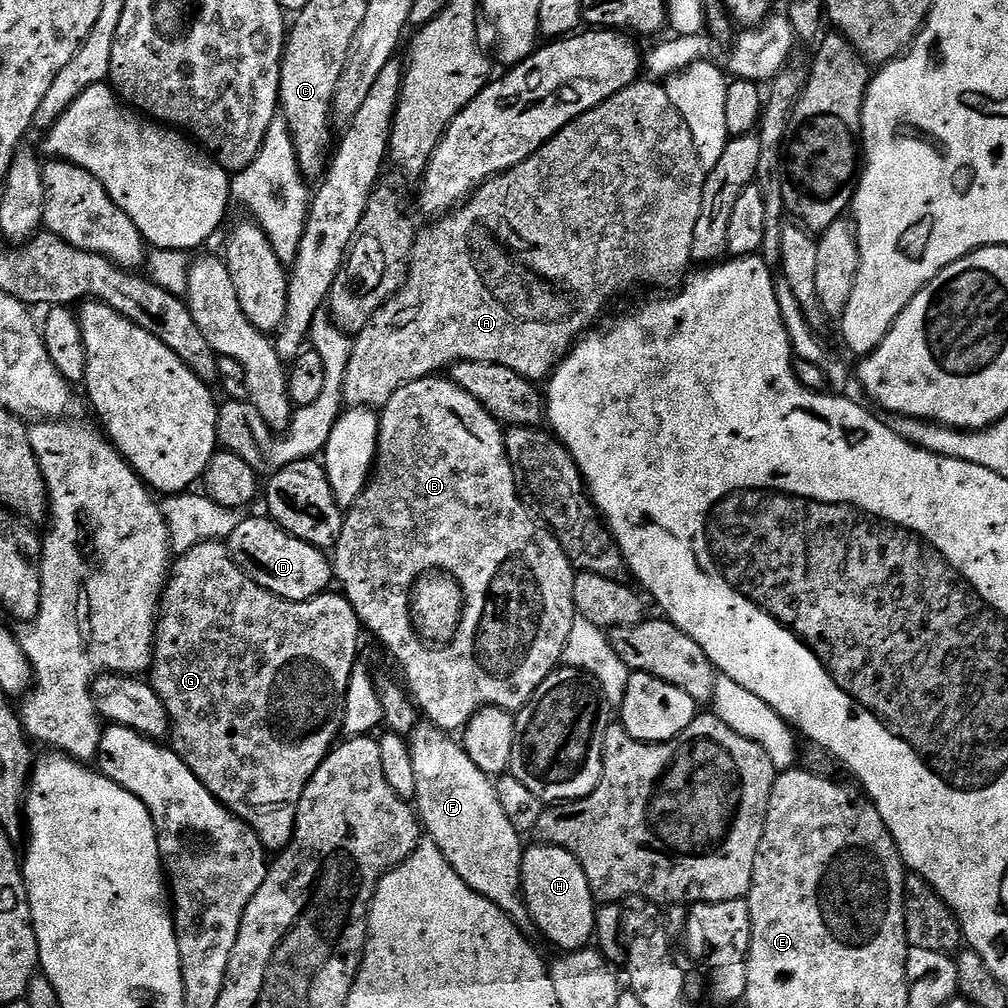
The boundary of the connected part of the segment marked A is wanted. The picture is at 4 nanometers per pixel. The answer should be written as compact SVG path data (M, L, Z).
M637 79L635 84L626 86L586 114L574 118L565 128L558 130L554 138L547 140L533 156L526 158L509 172L493 176L480 185L463 204L441 215L432 222L437 224L430 225L425 232L421 231L416 236L405 284L373 314L366 327L355 333L350 362L344 375L343 399L349 405L379 409L387 404L388 399L403 384L439 373L458 360L477 360L510 366L510 370L522 374L530 381L543 381L552 375L556 365L568 355L577 337L587 333L597 323L595 320L607 310L611 300L618 299L635 284L668 284L687 270L688 264L693 263L694 225L698 223L698 213L702 210L706 170L702 162L698 162L698 150L694 150L690 126L686 126L686 118L678 114L674 102L670 102L667 87L663 83L644 79Z

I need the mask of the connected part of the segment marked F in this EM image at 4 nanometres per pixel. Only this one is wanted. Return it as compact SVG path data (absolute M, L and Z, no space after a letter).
M431 722L417 723L416 729L410 734L410 743L412 746L412 757L414 758L414 774L418 778L418 786L416 787L416 798L414 801L415 811L418 813L418 819L426 829L427 835L435 841L436 845L442 849L444 856L454 866L456 873L475 889L476 892L482 892L489 898L501 898L500 896L516 896L521 895L520 887L520 871L522 870L522 858L524 857L525 845L520 844L522 833L513 826L510 818L506 816L506 810L502 808L502 802L498 802L498 794L496 793L495 783L490 779L487 772L483 772L478 766L474 766L474 762L465 754L463 747L459 743L456 744L449 733L439 729Z

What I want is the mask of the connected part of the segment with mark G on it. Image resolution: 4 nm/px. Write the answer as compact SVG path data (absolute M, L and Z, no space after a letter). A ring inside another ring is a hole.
M219 539L204 540L200 544L195 544L192 548L185 552L179 553L175 557L174 563L171 565L168 573L168 579L164 585L164 594L160 598L160 610L156 621L156 647L152 650L152 667L150 669L150 683L152 689L158 694L158 698L162 698L162 702L168 711L168 719L170 721L170 747L173 752L177 752L186 762L186 766L190 766L192 773L197 776L202 783L210 790L210 794L214 794L216 799L220 801L224 807L229 808L235 816L239 816L244 823L256 831L256 836L261 844L269 853L276 854L287 848L288 843L292 841L292 835L296 829L296 811L300 805L302 794L306 790L306 786L310 782L310 778L314 774L314 770L318 770L320 763L325 760L328 753L332 751L337 743L338 737L342 732L344 722L344 703L346 702L346 694L350 686L350 678L353 670L356 669L358 657L356 651L360 648L360 632L362 633L362 625L356 616L356 611L352 608L351 602L342 594L325 594L323 596L315 596L312 600L287 600L281 596L276 596L272 592L268 592L258 582L254 582L247 572L242 571L235 561L232 560L232 553L228 551L227 543L221 542Z

